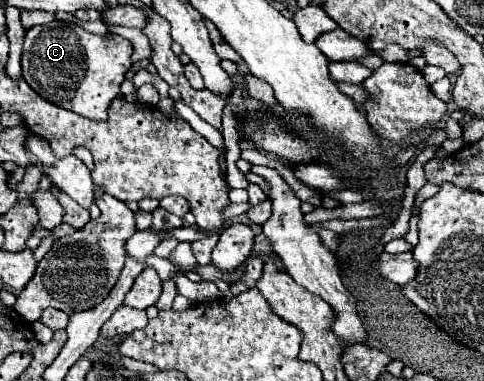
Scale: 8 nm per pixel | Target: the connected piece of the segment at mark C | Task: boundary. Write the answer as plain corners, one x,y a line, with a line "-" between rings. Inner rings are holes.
51,21
31,27
25,35
21,67
23,79
43,99
93,121
105,121
111,101
119,95
125,73
131,69
133,47
119,35
99,37
75,23

